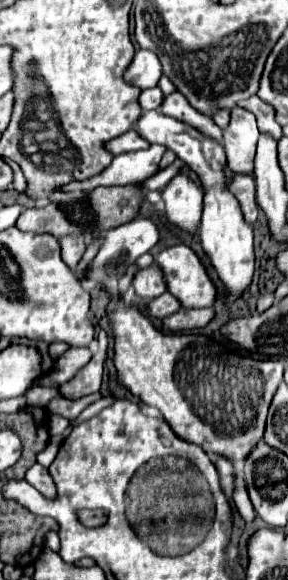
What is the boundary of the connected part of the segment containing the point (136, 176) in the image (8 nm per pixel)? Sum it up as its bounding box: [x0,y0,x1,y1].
[62,145,166,193]

